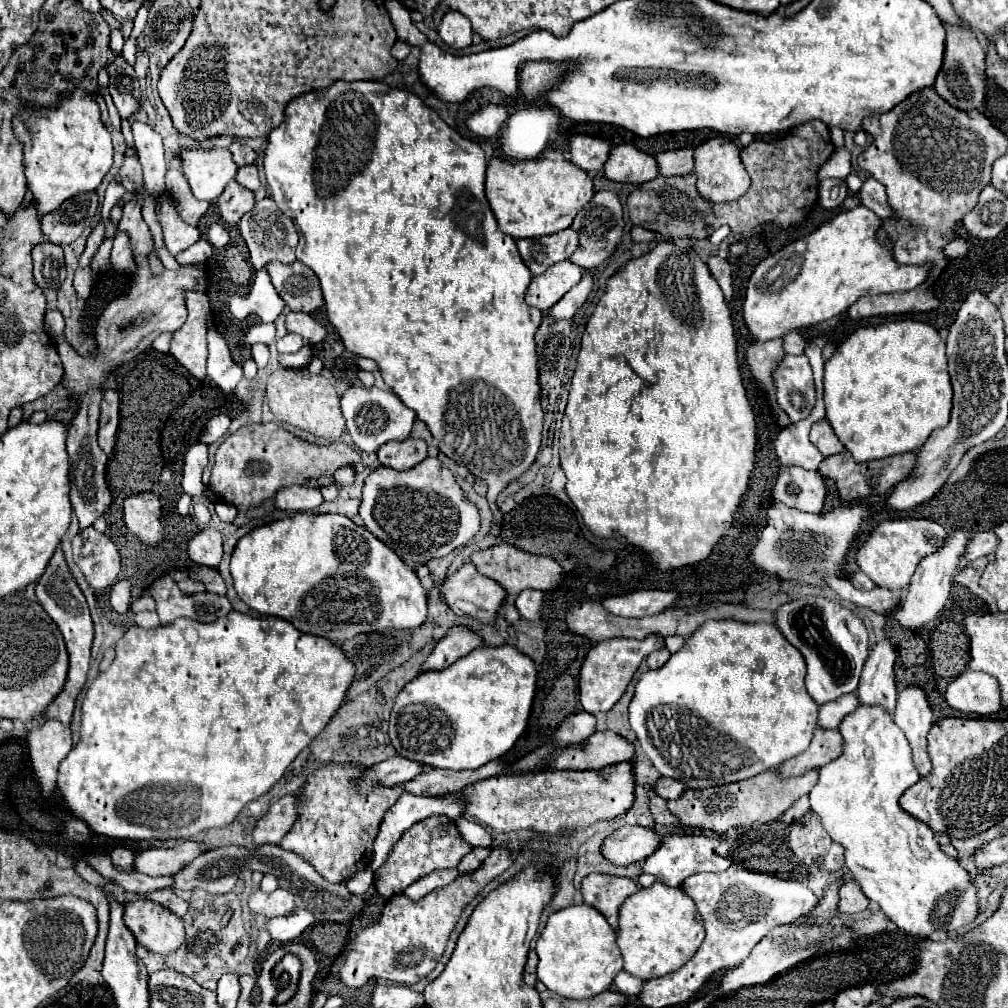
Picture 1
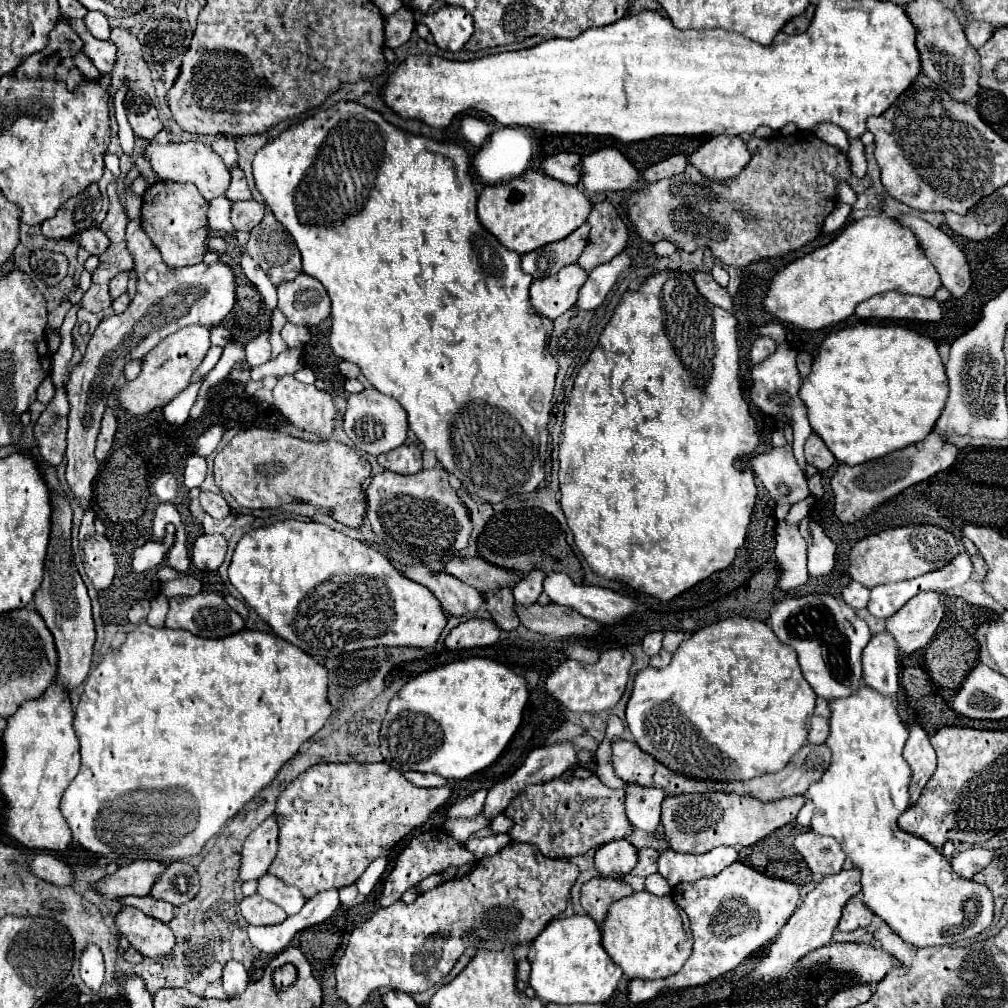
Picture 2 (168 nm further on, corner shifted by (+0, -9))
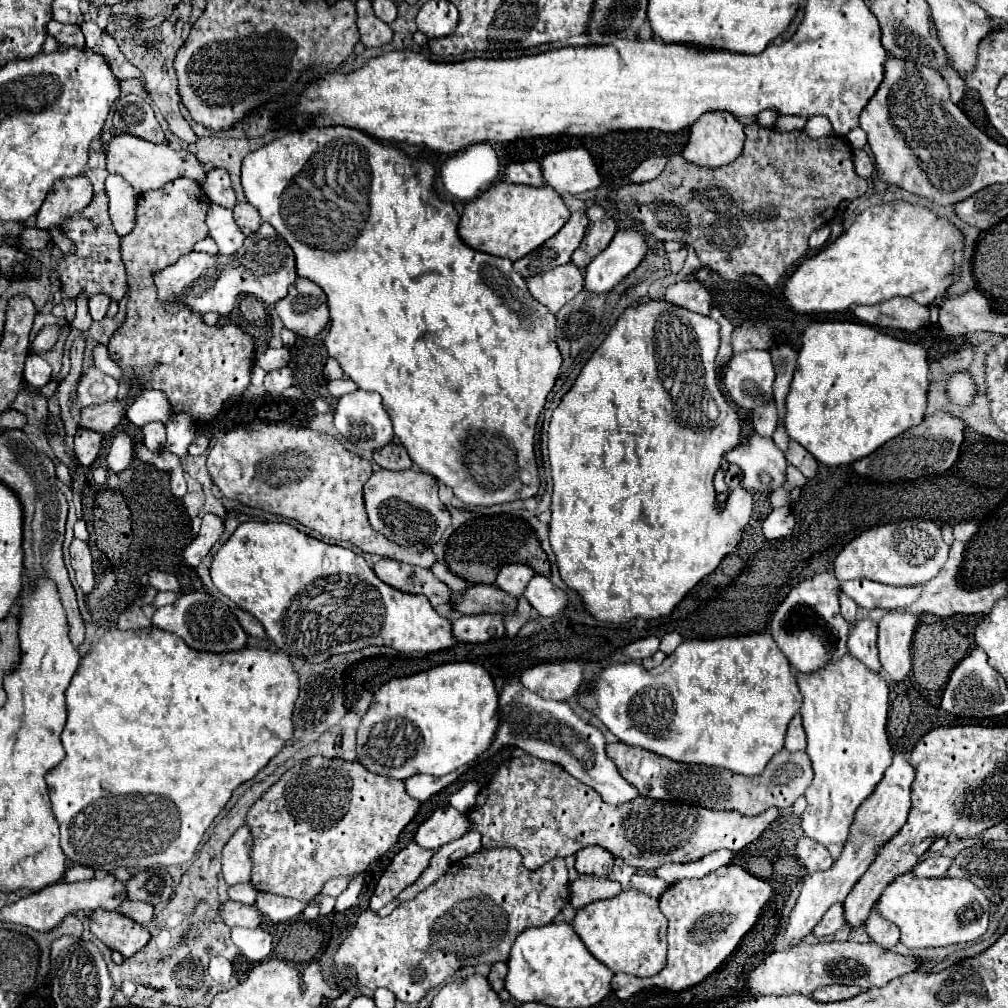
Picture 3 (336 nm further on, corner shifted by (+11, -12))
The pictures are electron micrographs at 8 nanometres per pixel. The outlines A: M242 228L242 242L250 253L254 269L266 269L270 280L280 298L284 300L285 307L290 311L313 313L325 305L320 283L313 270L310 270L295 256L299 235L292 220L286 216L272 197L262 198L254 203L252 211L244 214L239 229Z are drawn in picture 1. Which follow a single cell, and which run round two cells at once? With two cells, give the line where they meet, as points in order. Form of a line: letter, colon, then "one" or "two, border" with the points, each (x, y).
A: two, border (296, 261), (284, 263), (277, 259), (272, 259), (265, 268)

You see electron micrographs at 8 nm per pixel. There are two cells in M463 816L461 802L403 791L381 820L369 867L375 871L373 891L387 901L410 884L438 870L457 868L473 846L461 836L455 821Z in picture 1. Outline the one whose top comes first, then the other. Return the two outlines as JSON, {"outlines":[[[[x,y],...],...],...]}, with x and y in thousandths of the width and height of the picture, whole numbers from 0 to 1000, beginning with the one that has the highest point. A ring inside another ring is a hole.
{"outlines":[[[[400,785],[396,790],[396,793],[393,794],[393,797],[389,798],[388,802],[385,802],[381,809],[381,813],[378,813],[375,827],[373,832],[371,832],[370,849],[366,858],[366,860],[369,860],[369,864],[375,863],[375,860],[381,857],[391,840],[391,837],[405,821],[409,820],[413,815],[421,813],[421,812],[432,809],[441,809],[446,811],[448,814],[452,814],[456,810],[459,810],[459,801],[457,796],[449,794],[448,792],[417,790],[409,788],[409,786]]],[[[432,809],[421,812],[421,813],[417,813],[417,815],[413,815],[409,820],[405,821],[405,823],[396,830],[388,846],[386,846],[385,852],[372,864],[370,884],[385,894],[385,892],[392,889],[392,887],[399,887],[407,877],[411,877],[414,873],[425,869],[428,865],[453,861],[458,852],[468,843],[469,839],[460,833],[456,824],[454,824],[451,814],[448,814],[446,811]]]]}

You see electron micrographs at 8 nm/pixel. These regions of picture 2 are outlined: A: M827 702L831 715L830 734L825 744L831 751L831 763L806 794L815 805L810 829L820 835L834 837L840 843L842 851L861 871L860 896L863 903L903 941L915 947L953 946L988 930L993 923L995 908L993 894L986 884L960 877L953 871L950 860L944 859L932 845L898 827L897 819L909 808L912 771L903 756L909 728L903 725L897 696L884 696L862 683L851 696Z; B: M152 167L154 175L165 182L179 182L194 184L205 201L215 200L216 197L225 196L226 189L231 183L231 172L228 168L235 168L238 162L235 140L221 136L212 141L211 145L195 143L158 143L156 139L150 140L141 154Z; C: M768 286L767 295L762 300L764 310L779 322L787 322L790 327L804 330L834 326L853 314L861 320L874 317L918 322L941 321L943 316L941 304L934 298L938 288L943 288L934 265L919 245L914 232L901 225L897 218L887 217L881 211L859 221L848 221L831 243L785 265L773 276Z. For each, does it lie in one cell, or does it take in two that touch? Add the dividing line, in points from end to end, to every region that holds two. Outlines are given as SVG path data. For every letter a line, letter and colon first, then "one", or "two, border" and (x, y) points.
A: one
B: two, border (209, 145), (220, 157), (227, 168)
C: two, border (933, 298), (888, 290), (862, 300), (855, 307), (855, 313)

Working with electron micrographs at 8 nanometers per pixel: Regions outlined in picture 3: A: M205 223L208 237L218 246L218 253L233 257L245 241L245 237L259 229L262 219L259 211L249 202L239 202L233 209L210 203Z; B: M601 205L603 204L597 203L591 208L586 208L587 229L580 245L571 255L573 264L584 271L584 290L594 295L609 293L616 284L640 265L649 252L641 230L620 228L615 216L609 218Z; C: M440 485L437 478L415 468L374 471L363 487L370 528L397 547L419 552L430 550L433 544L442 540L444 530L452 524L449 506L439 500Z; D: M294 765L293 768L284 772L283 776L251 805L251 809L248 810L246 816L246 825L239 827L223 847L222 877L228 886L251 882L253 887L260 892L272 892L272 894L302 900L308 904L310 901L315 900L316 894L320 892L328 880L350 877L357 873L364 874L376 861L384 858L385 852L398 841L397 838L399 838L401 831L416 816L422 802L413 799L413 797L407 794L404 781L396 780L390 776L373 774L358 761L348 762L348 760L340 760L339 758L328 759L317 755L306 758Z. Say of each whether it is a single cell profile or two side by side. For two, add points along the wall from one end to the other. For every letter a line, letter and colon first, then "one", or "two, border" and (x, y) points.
A: two, border (232, 209), (236, 226), (245, 236)
B: two, border (619, 226), (610, 242), (584, 270)
C: one
D: two, border (247, 824), (253, 840), (250, 851), (252, 862), (251, 881)

